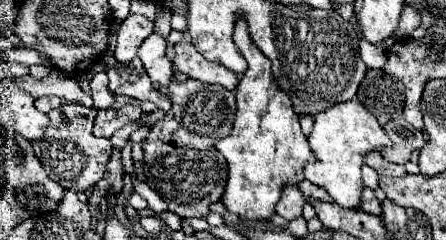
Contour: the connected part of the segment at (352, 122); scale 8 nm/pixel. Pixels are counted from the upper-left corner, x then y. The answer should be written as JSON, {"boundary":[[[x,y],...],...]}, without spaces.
{"boundary":[[[357,99],[343,101],[337,105],[331,105],[329,109],[321,111],[315,117],[313,131],[307,139],[315,151],[315,159],[303,167],[305,179],[327,189],[331,199],[335,203],[339,203],[341,207],[355,209],[359,205],[361,189],[363,189],[361,165],[363,165],[365,153],[371,149],[381,149],[381,147],[391,145],[389,137],[385,135],[383,127],[379,125],[379,121]]]}

